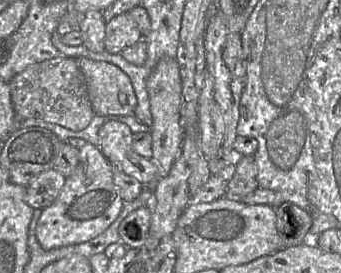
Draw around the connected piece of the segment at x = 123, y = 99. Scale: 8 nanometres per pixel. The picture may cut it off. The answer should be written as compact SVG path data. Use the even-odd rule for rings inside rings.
M86 57L77 59L95 115L134 115L137 97L130 78L116 65Z

